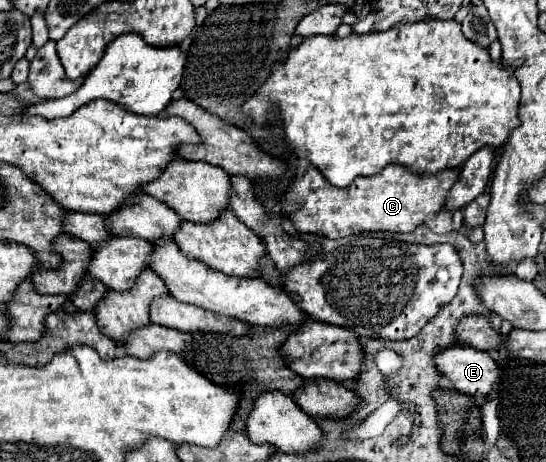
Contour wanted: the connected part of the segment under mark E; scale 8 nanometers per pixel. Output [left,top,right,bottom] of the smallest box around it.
[433,342,499,398]

